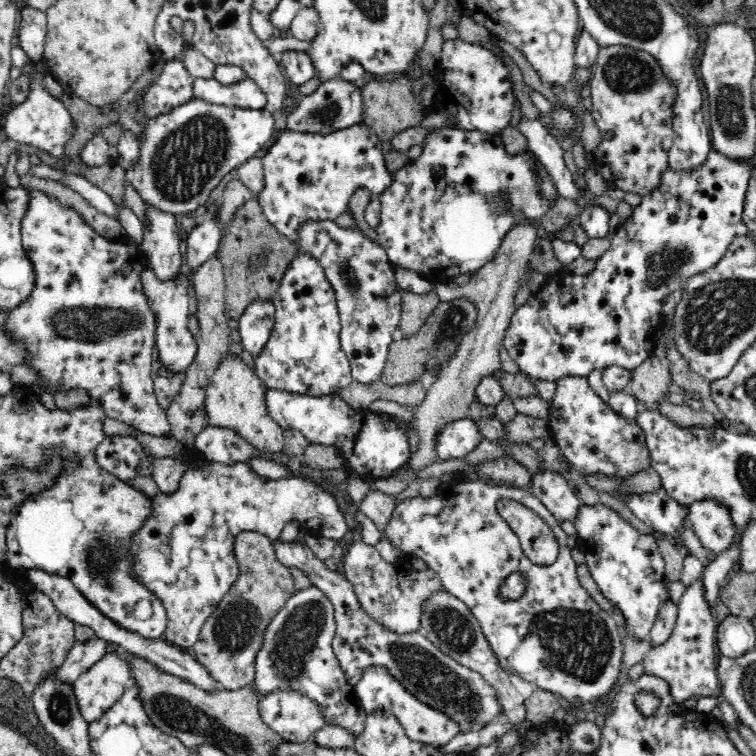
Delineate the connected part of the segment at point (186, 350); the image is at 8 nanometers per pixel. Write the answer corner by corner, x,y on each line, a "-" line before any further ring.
151,267
138,272
138,279
142,284
142,291
146,297
146,305
154,317
155,343
161,356
161,362
174,373
186,373
188,367
194,362
198,343
188,328
188,297
183,284
171,286
158,280

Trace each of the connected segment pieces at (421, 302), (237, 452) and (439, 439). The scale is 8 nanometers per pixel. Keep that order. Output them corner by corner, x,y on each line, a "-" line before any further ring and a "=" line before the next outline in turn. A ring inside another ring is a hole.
416,292
400,293
400,318
394,338
412,338
426,322
428,315
436,308
439,297
436,293
416,294
=
209,424
201,433
194,445
207,460
233,465
254,456
256,446
233,428
=
468,418
452,420
434,434
434,458
443,461
467,456
476,448
481,438
475,425

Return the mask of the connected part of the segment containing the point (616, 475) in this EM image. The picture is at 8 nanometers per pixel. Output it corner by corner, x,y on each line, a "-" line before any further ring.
570,378
557,382
547,422
550,438
586,480
590,477
610,480
613,484
608,492
610,496
626,507
632,504
637,493
629,489
629,478
650,468
652,461
644,429
636,419
614,410
608,400
590,388
585,378

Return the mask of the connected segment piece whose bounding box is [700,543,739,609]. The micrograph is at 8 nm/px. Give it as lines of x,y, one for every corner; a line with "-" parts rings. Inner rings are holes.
734,543
728,550
720,552
720,556
703,568
700,578
702,583
702,600
706,601
708,608
716,607
720,603
720,589
726,584
726,576
730,570
737,569
735,562
739,560
737,544

